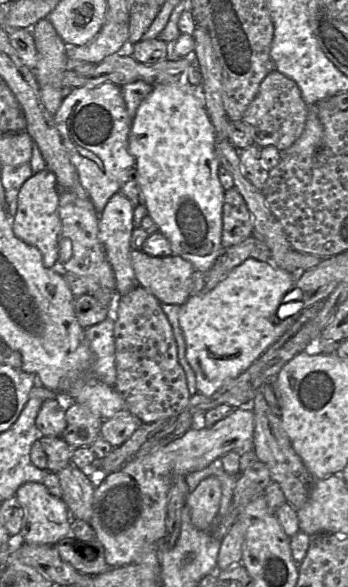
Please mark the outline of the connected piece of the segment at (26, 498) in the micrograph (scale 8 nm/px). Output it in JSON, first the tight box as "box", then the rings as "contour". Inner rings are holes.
{"box":[16,482,72,544],"contour":[[[27,482],[16,491],[24,511],[20,536],[27,543],[55,544],[70,530],[72,517],[65,501],[52,495],[42,482]]]}

